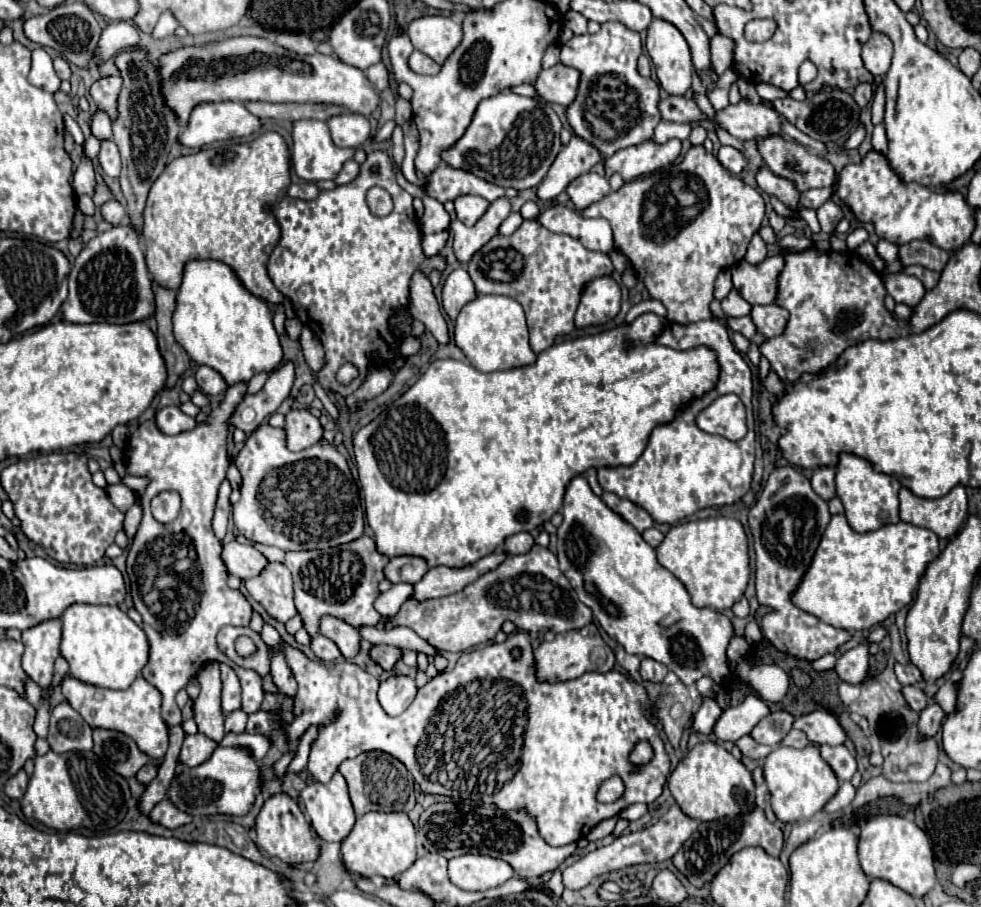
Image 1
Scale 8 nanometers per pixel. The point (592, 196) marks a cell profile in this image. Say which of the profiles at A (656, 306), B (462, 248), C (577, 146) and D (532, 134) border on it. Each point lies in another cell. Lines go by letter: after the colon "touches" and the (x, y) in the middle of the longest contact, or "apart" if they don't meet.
A: apart
B: apart
C: touches (575, 178)
D: apart

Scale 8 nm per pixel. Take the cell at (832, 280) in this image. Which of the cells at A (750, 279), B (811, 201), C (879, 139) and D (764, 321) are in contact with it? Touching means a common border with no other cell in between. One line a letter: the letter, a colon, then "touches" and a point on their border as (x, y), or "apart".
A: touches (777, 278)
B: apart
C: apart
D: touches (785, 324)

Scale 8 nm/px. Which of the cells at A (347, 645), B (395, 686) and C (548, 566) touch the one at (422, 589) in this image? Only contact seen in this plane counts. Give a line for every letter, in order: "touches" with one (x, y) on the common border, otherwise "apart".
A: apart
B: apart
C: touches (463, 588)

